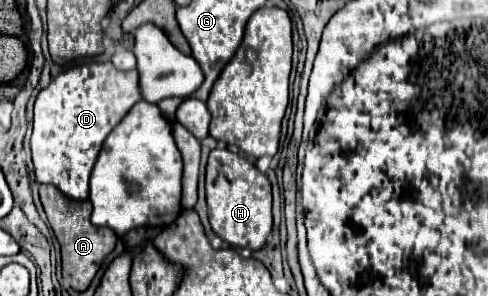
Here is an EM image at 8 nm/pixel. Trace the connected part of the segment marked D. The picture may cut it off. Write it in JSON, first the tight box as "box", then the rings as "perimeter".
{"box":[32,62,142,200],"perimeter":[[[90,62],[58,74],[34,102],[32,162],[40,184],[56,186],[72,200],[88,198],[88,180],[104,138],[128,110],[142,100],[138,72],[116,70],[110,62]]]}

